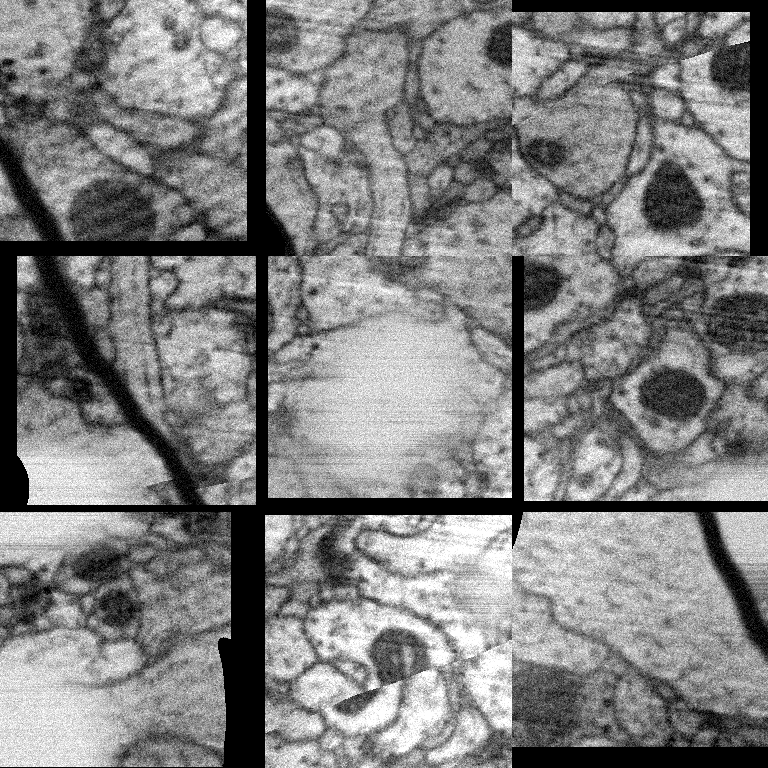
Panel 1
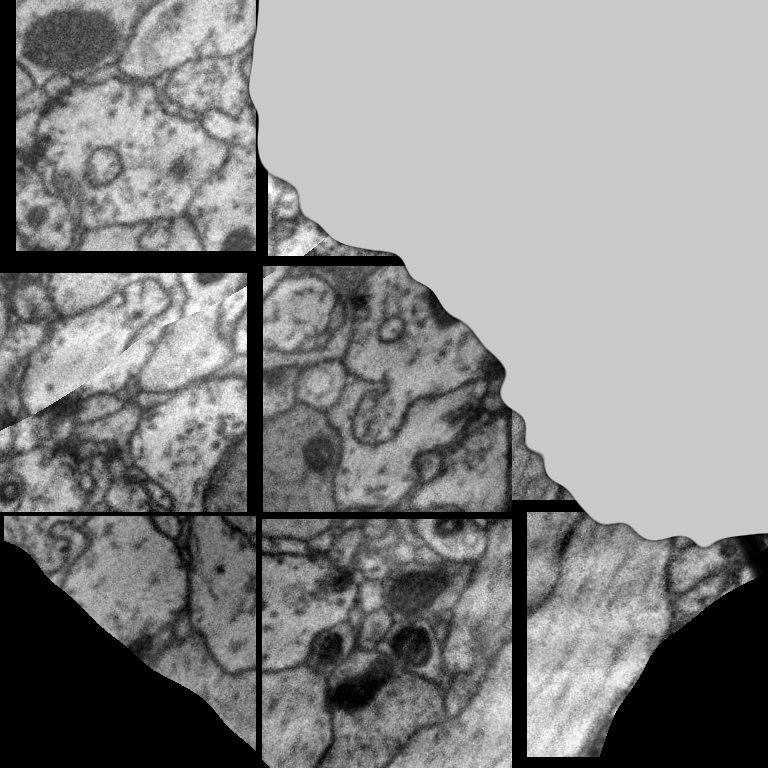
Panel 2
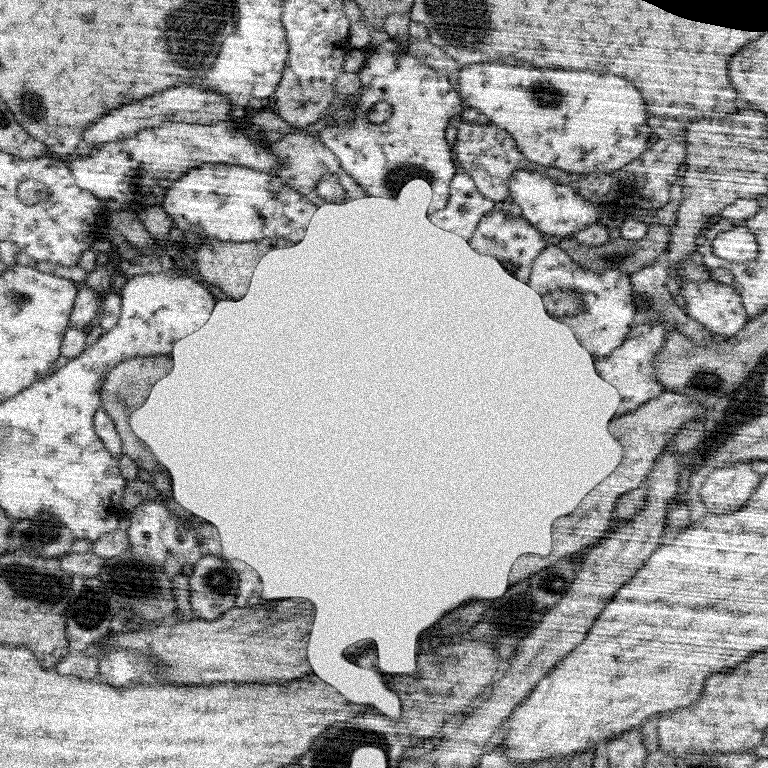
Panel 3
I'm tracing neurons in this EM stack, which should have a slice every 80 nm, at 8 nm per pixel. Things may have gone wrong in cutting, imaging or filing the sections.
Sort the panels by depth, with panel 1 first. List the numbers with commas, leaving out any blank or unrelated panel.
1, 3, 2

